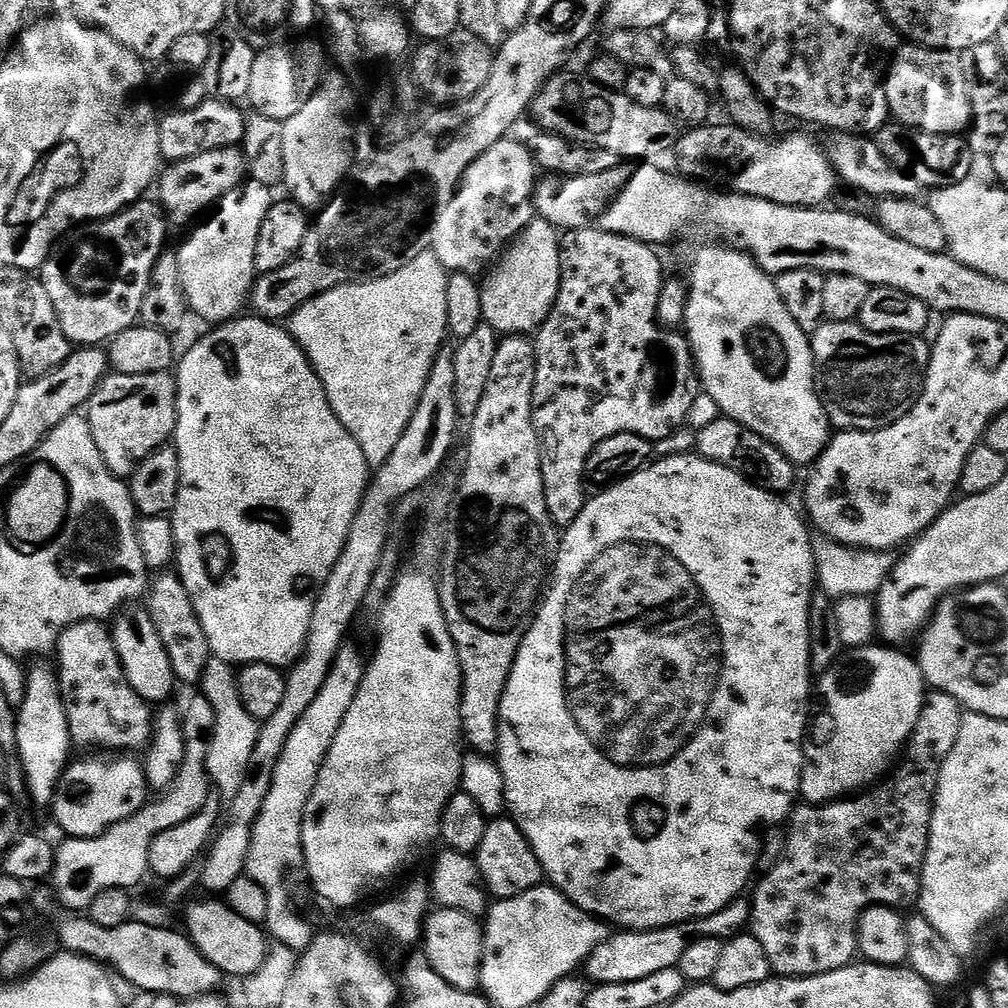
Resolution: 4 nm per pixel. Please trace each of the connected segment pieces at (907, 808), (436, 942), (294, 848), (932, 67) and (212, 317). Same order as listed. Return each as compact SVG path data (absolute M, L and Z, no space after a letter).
M929 691L912 737L903 749L900 769L898 764L887 778L851 798L797 807L793 811L786 824L788 841L780 861L761 878L756 893L750 896L750 935L762 942L762 950L766 950L766 958L770 958L770 966L777 977L817 976L847 968L857 959L856 927L867 908L899 909L900 904L911 900L913 903L919 897L920 871L928 849L938 778L950 750L954 750L954 742L958 742L964 715L960 704L950 698L950 694Z
M437 907L429 911L424 921L422 955L435 972L450 986L458 990L475 992L480 988L480 967L484 953L484 933L477 917L467 916L458 910Z
M352 642L345 643L338 658L334 658L330 674L326 674L322 690L318 690L318 698L310 702L306 714L298 718L298 726L294 726L294 730L290 730L290 738L286 738L286 750L282 750L282 758L278 758L270 794L266 794L266 802L262 802L262 810L252 831L246 874L258 882L262 890L266 890L268 909L264 924L267 935L275 943L289 947L297 954L305 952L310 946L314 929L292 909L292 896L288 893L288 871L303 865L304 811L310 802L310 794L314 794L314 786L318 782L326 754L358 694L358 686L362 686L365 667L365 657L360 657L359 650Z
M923 46L901 47L891 61L883 85L891 119L905 128L955 136L971 125L966 78L962 78L960 58L955 52L941 52L939 48Z
M245 179L244 183L230 190L230 194L223 196L211 215L201 219L191 229L193 232L185 238L184 245L175 249L178 278L182 282L189 313L195 319L197 316L205 320L208 326L219 326L237 319L243 313L240 311L249 303L258 275L258 234L262 234L262 222L266 222L266 214L270 214L272 209L272 195L273 189L261 182Z

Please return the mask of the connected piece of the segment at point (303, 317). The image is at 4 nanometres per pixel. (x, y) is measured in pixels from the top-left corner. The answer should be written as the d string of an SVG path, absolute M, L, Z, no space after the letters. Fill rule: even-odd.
M429 250L418 254L418 258L414 258L414 262L402 266L402 270L398 270L386 278L367 280L361 284L343 284L337 288L326 290L314 298L310 298L298 311L293 312L287 321L288 331L292 333L292 337L296 339L301 350L308 355L308 361L312 364L312 369L318 374L334 414L342 422L342 426L346 426L348 433L356 439L358 446L362 446L362 454L366 454L369 469L375 470L382 467L390 458L390 454L394 454L394 446L398 446L406 426L410 426L410 418L422 398L422 390L426 390L426 378L430 378L430 366L434 366L436 355L440 353L441 348L445 347L446 337L448 336L446 282L449 275L450 273L442 266L442 262L438 262L436 255Z

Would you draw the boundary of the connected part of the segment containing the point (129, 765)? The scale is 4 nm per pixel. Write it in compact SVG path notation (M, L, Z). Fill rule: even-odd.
M88 754L85 760L73 759L64 769L56 797L51 802L50 812L56 815L60 828L72 838L101 836L110 826L132 815L144 807L150 796L150 789L144 777L139 759L112 758L116 760L95 760Z

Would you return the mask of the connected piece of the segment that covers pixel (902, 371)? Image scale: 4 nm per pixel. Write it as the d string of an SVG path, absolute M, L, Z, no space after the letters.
M825 322L810 339L816 392L833 429L877 432L907 414L924 390L930 344L923 335L874 334L858 322Z

